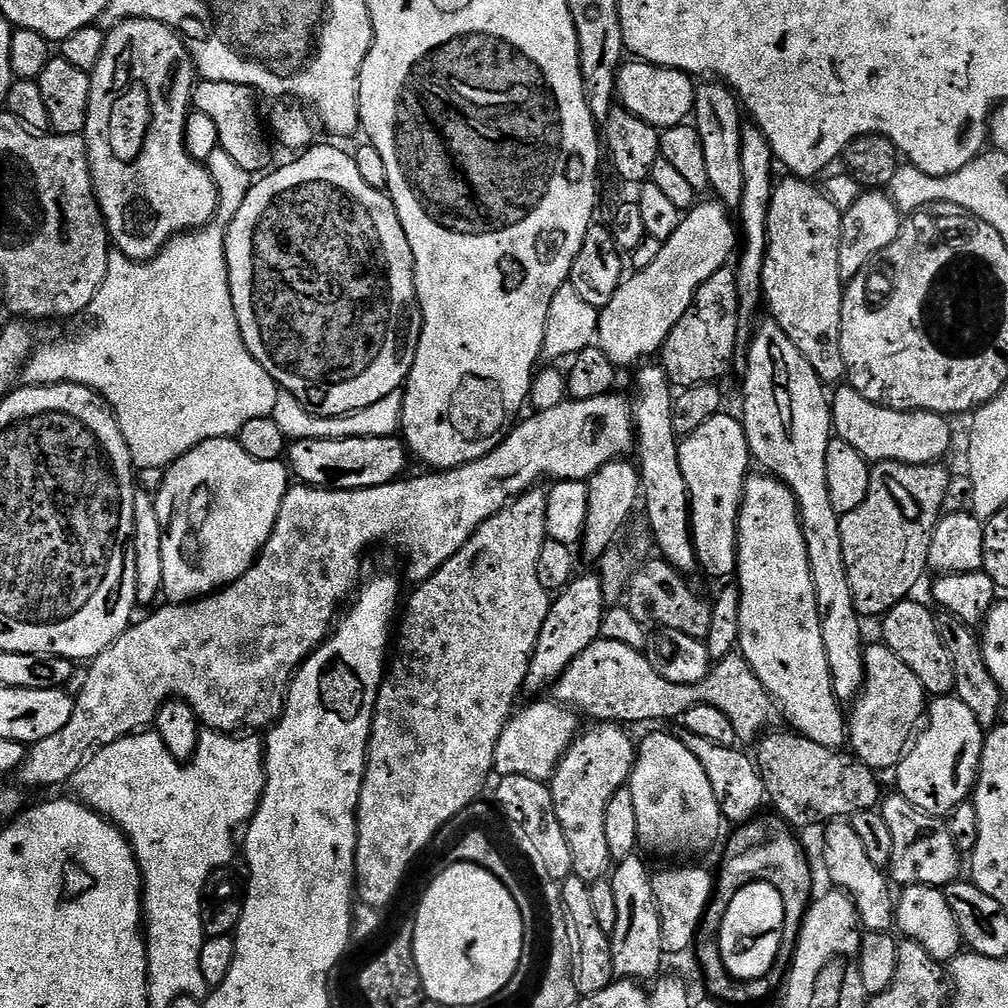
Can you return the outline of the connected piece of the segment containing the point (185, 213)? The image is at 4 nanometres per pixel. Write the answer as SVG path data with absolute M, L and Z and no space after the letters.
M124 20L111 29L104 37L102 46L102 58L98 58L98 66L90 74L92 77L92 89L90 90L90 106L86 126L82 133L85 142L88 143L88 161L92 171L92 185L96 191L96 201L100 212L104 215L104 225L108 228L109 241L114 245L115 251L133 262L147 262L167 246L175 236L185 232L195 232L197 228L205 228L207 224L216 219L218 208L218 192L208 173L207 167L199 160L192 160L186 150L184 141L184 127L188 121L188 114L192 105L192 91L198 83L196 65L192 62L192 56L188 53L180 33L168 28L157 20Z

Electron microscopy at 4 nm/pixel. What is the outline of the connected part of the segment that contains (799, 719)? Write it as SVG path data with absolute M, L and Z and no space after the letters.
M771 474L749 475L744 483L744 500L740 504L740 521L736 527L736 575L735 583L740 590L740 609L742 618L740 619L740 643L738 645L739 655L746 658L746 662L754 670L758 682L767 690L768 695L784 711L784 716L789 720L791 727L806 739L813 740L819 746L830 749L843 749L846 744L846 712L842 709L841 701L836 699L834 686L832 685L832 675L830 674L830 662L826 662L826 646L822 642L822 626L818 618L818 606L814 598L814 582L810 578L810 558L806 554L806 538L802 534L800 525L800 512L796 509L796 499L791 490L784 485L781 480L776 479Z

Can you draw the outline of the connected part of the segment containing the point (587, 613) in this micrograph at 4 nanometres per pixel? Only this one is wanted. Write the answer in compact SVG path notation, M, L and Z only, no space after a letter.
M577 575L565 586L549 603L546 622L542 622L542 634L538 634L538 646L532 655L530 670L524 679L523 691L536 698L539 692L555 689L556 684L562 678L562 674L586 650L598 639L601 639L603 622L606 619L606 605L602 594L602 582L599 575Z

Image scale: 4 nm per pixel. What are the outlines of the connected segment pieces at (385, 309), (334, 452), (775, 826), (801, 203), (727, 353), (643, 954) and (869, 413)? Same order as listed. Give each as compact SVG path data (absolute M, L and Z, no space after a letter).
M317 143L315 146L301 151L299 155L292 158L289 164L284 164L281 168L278 168L278 166L273 167L271 171L261 175L253 183L252 189L248 191L246 198L242 202L242 210L238 210L236 217L228 223L224 234L224 249L226 250L226 262L228 263L230 294L234 302L238 326L252 357L264 367L266 374L270 374L270 378L274 378L276 385L283 389L283 391L289 392L294 398L298 398L300 405L312 416L346 416L349 412L357 412L366 406L374 406L374 402L378 402L381 398L386 398L386 394L394 394L403 389L410 370L414 366L414 354L418 350L418 342L420 341L422 317L420 315L420 305L416 303L416 267L414 266L414 254L410 250L410 242L406 238L406 230L402 230L402 222L398 218L391 196L388 195L387 191L370 186L363 180L362 173L358 170L355 159L349 153L347 156L340 148L331 148L328 144L319 144Z
M348 436L346 439L298 438L286 452L293 477L303 484L324 489L370 489L393 484L405 475L410 453L403 439L396 436Z
M775 814L763 816L741 823L737 827L740 829L729 838L724 865L721 866L720 873L717 871L714 876L714 887L712 896L708 899L708 910L700 920L700 925L696 927L694 945L696 960L700 963L701 970L704 971L704 980L709 990L707 993L711 999L721 1002L729 1000L732 1004L743 1005L750 993L757 992L764 981L754 980L738 986L720 957L720 927L730 902L734 902L734 894L740 888L745 888L756 880L765 880L770 886L774 886L778 894L782 894L784 928L787 931L791 927L792 916L796 916L792 908L800 908L800 880L804 880L804 876L814 876L814 866L808 861L803 846L796 841L797 833L791 827L786 826L779 816Z
M787 178L775 185L770 202L768 219L768 249L766 262L762 268L762 300L768 304L767 315L798 346L798 354L810 362L814 374L825 385L836 386L845 379L844 359L842 358L842 298L846 284L839 276L838 252L842 238L842 209L834 206L830 198L816 188L811 179Z
M731 267L718 269L694 294L690 310L682 314L678 326L670 330L663 348L658 353L659 363L668 376L669 384L683 390L699 384L723 381L732 359L736 356L736 339L740 336L740 295L736 274Z
M633 854L615 865L610 876L614 902L618 906L618 922L614 922L612 953L616 976L637 982L652 982L661 975L660 963L666 959L662 942L662 922L652 889L653 873Z
M851 386L837 387L835 392L830 400L835 435L850 446L854 446L854 450L858 450L858 454L862 454L865 460L869 462L893 460L899 464L934 464L945 459L943 456L947 454L948 447L952 444L952 428L948 425L951 423L945 417L939 416L936 412L899 412L893 408L884 408L862 398L862 394L858 394L858 390Z

